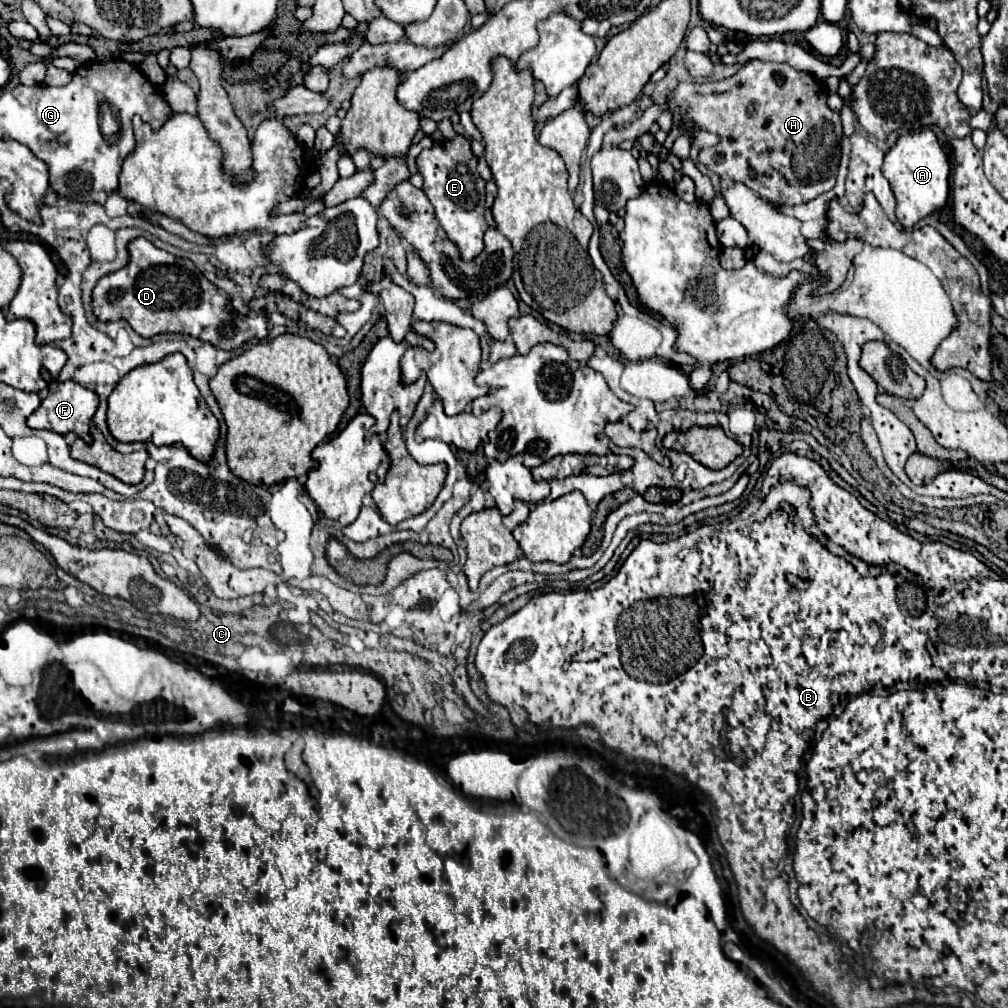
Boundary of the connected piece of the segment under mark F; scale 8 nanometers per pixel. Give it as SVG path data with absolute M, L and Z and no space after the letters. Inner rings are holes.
M52 381L48 385L46 399L28 417L28 427L32 427L32 429L50 429L50 431L56 431L60 435L66 435L66 433L72 431L80 439L88 439L90 437L90 421L96 413L96 407L98 407L98 395L94 391L78 385L76 381Z

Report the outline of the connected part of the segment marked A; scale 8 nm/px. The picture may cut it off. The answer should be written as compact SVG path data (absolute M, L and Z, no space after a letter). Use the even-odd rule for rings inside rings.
M930 129L902 135L898 143L886 153L882 173L890 181L894 197L898 201L896 217L904 227L916 225L920 219L924 219L932 211L942 209L948 201L950 163L936 135Z

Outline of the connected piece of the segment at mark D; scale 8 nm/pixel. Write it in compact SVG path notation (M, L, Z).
M144 237L134 239L128 249L130 263L124 269L102 277L94 287L94 313L100 321L126 319L142 337L154 337L158 333L186 333L224 351L234 351L248 339L264 339L268 335L268 317L264 311L250 315L236 313L230 299L202 273L188 271L184 275L174 275L180 277L180 283L166 281L168 273L178 273L170 267L192 263L154 247Z

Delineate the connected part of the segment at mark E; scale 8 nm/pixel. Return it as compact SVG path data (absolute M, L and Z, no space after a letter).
M456 135L452 141L434 143L430 149L422 149L416 157L418 171L424 175L424 191L434 205L436 219L446 231L448 239L458 245L462 259L470 261L484 249L484 231L488 229L484 219L484 179L476 169L476 157L470 151L470 143L464 135Z

